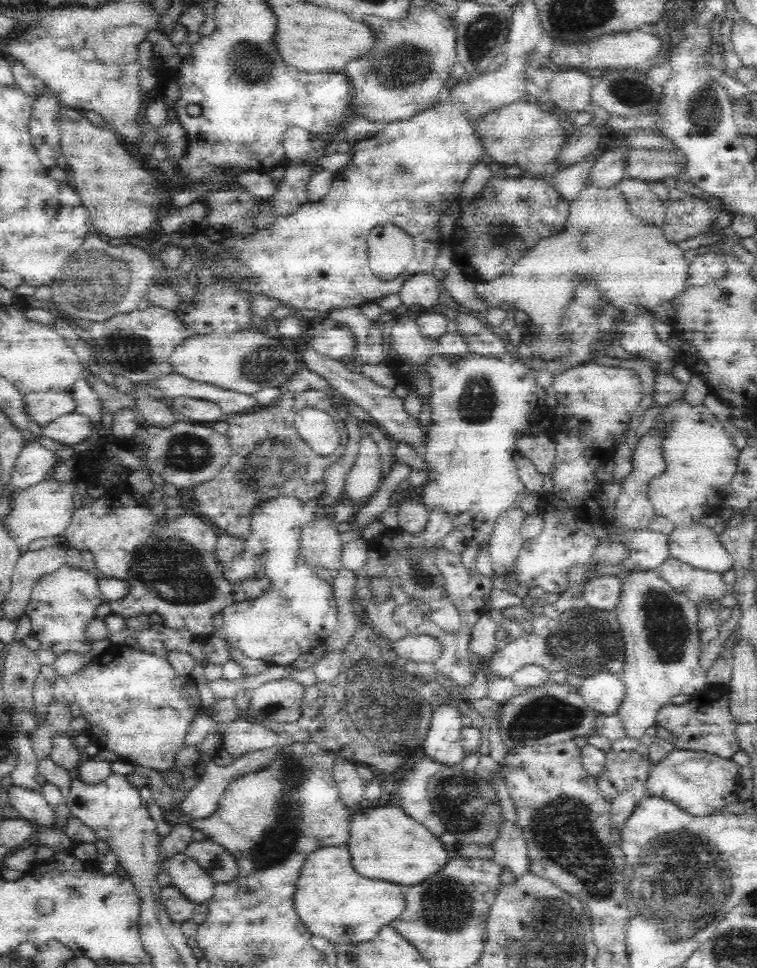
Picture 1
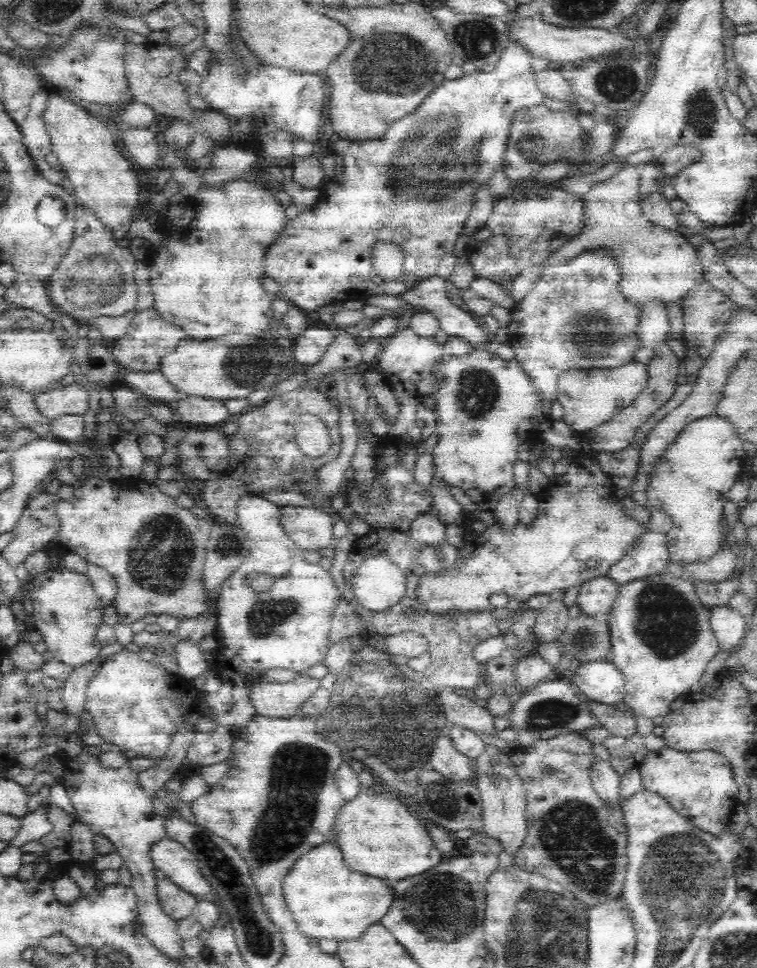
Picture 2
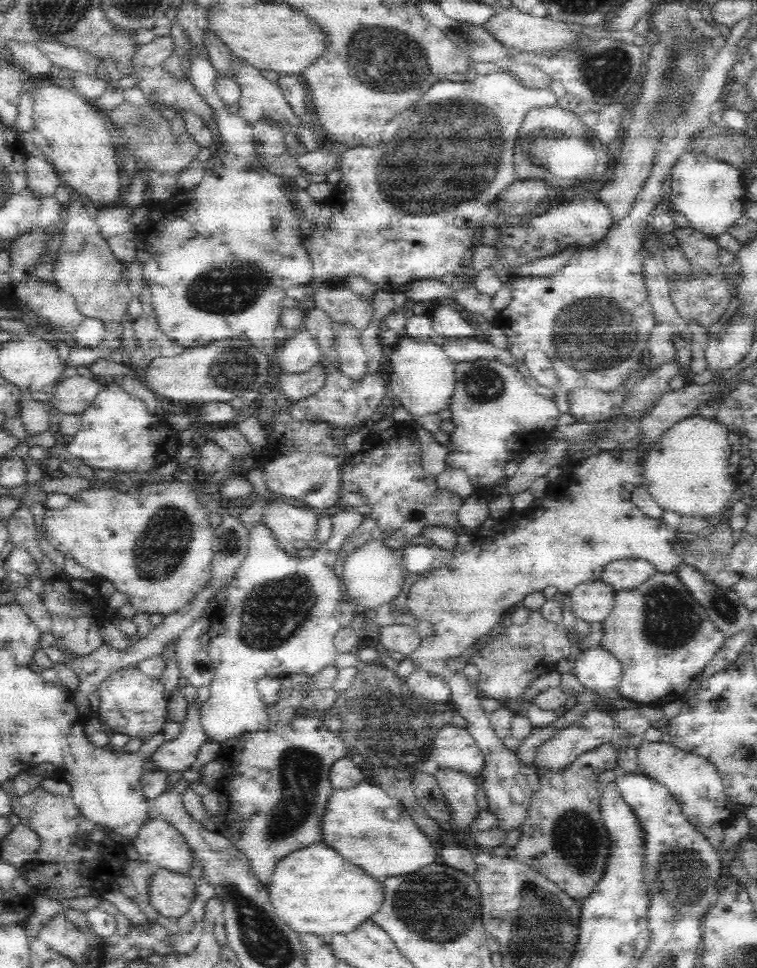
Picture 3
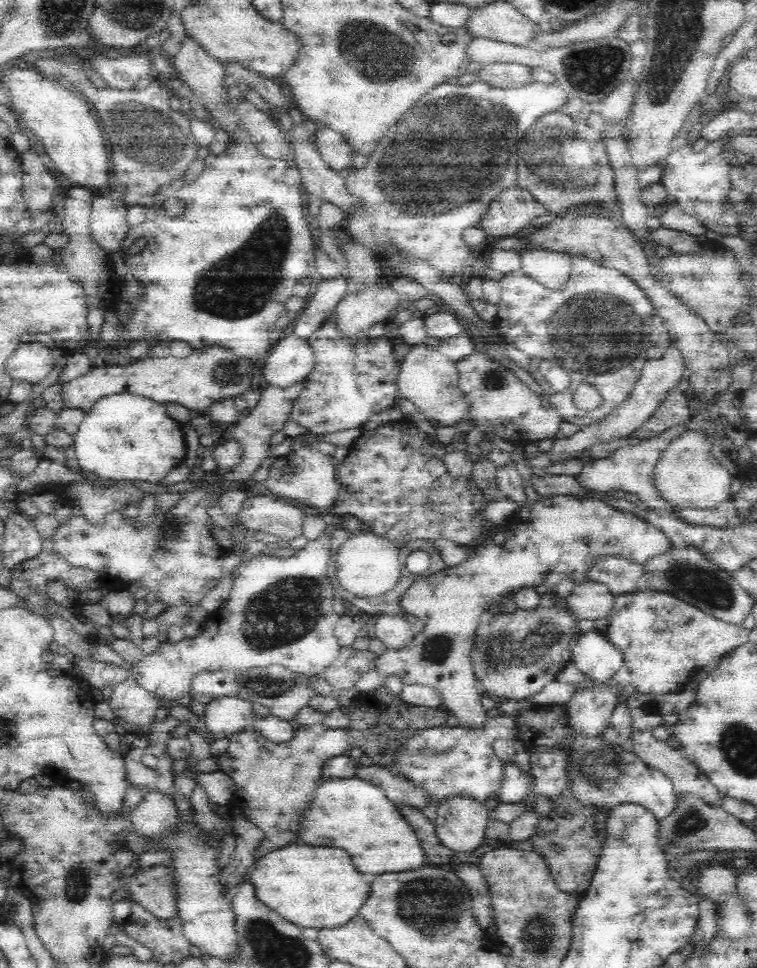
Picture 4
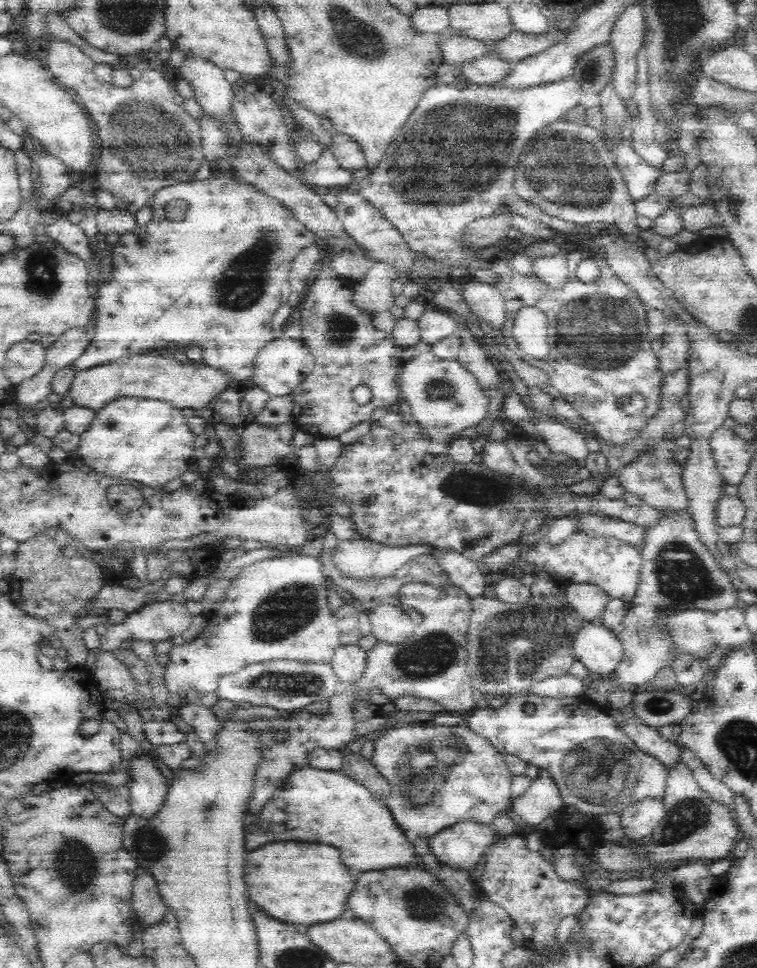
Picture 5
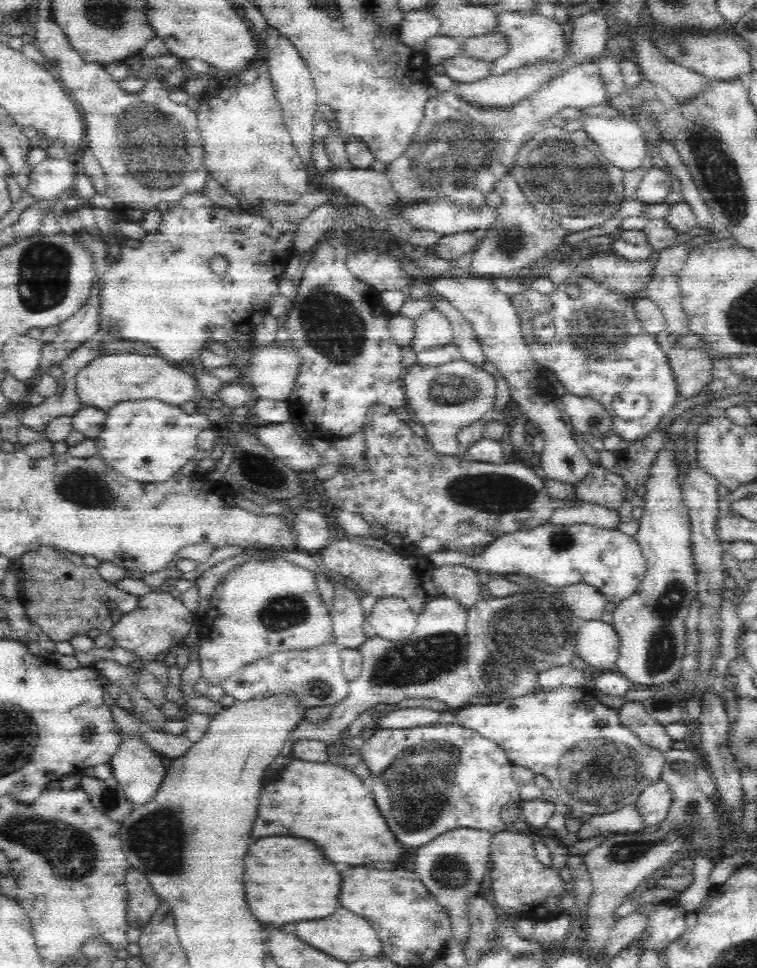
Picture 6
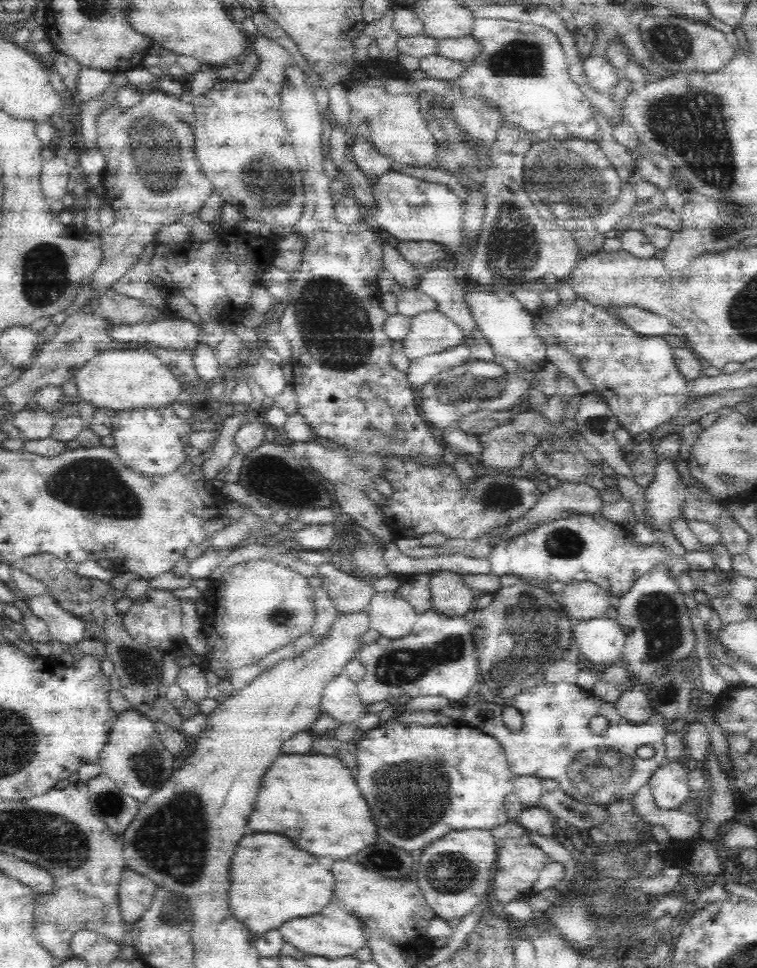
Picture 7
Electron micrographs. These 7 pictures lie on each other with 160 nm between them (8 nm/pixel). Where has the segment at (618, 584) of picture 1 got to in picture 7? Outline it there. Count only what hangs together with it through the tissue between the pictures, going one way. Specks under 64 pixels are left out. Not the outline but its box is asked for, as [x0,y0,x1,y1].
[559,580,609,622]

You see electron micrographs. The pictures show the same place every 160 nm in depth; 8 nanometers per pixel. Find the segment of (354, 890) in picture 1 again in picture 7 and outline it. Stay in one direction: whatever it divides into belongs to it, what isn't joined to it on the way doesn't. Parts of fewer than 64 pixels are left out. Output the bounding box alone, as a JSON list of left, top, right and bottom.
[227,830,334,937]

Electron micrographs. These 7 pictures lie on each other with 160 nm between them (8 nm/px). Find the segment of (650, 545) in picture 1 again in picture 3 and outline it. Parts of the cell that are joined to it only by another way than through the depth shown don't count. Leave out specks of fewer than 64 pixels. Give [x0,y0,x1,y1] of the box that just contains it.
[600,558,657,591]

